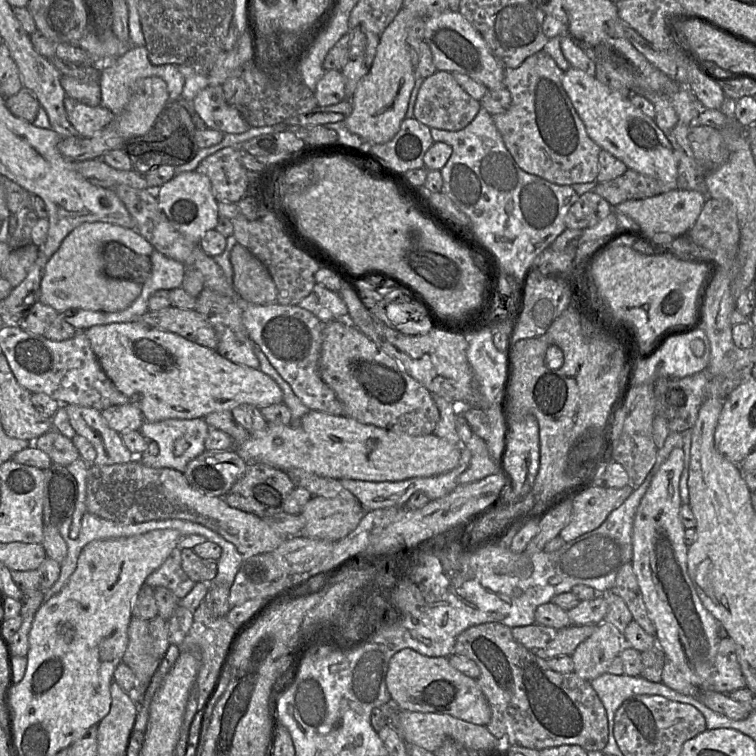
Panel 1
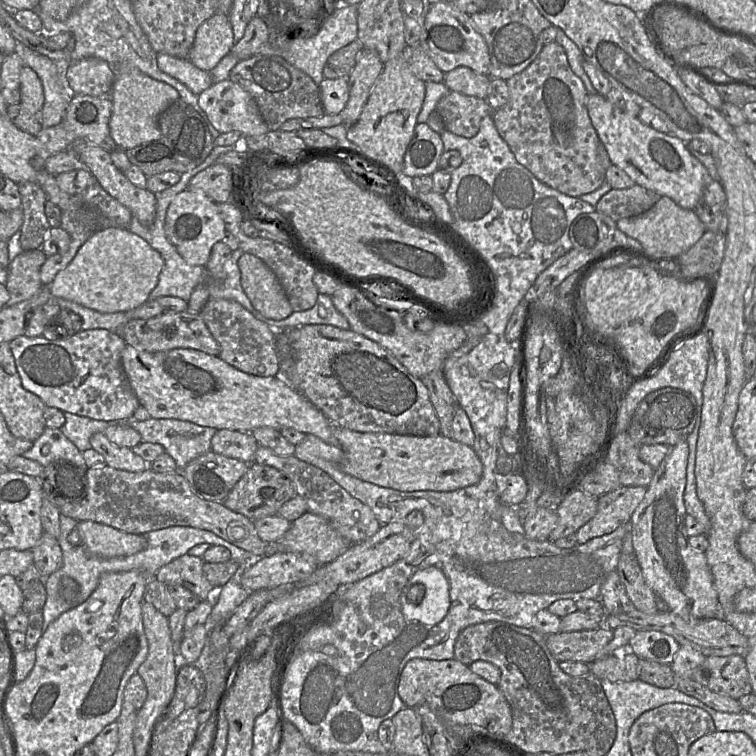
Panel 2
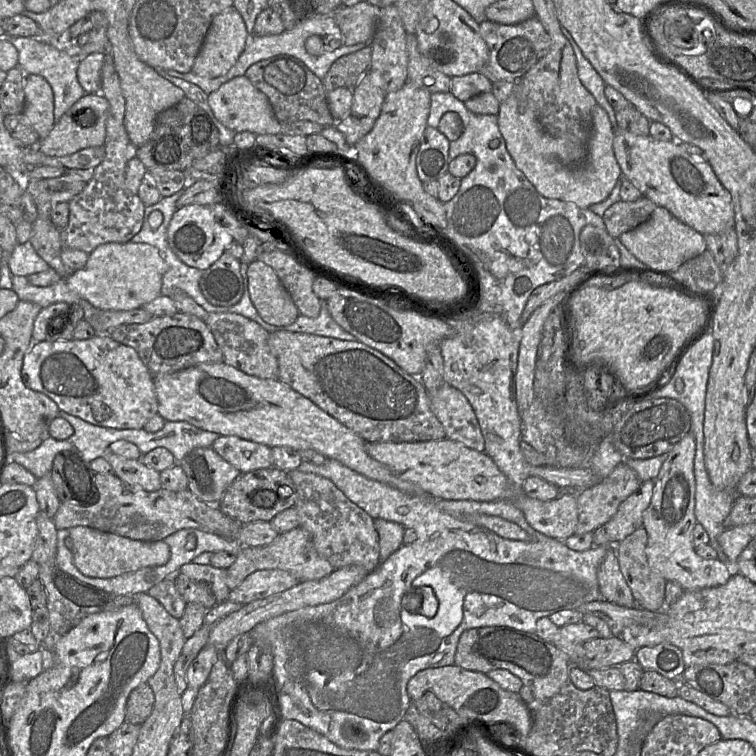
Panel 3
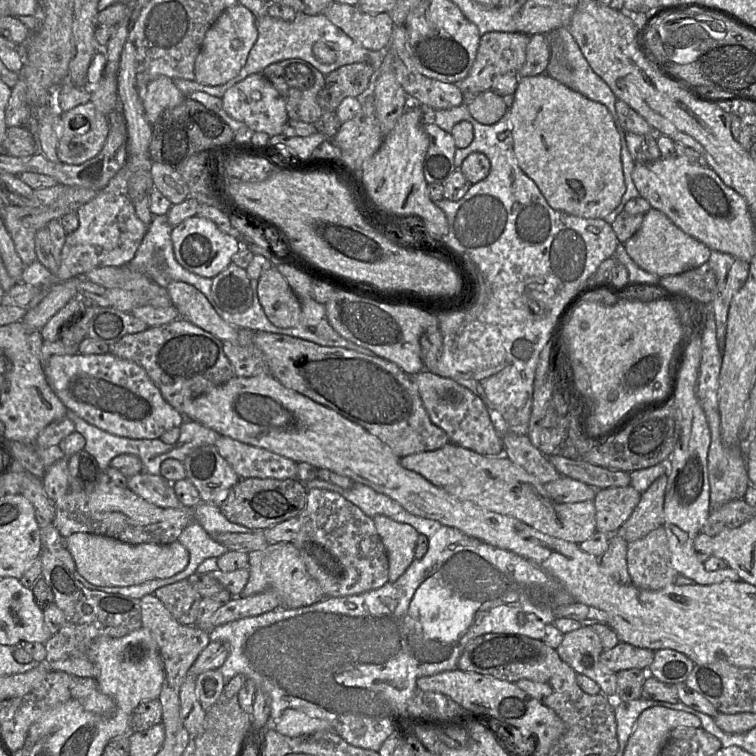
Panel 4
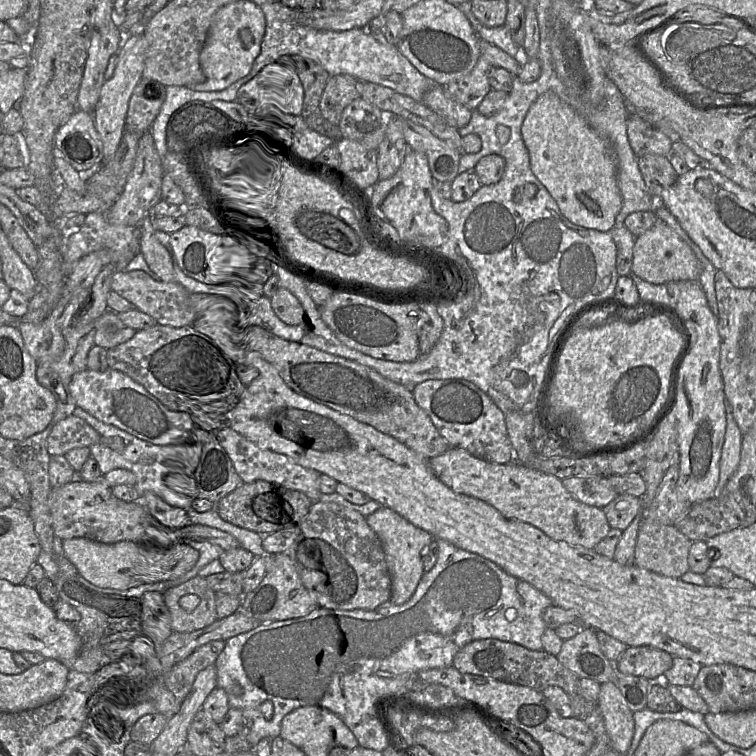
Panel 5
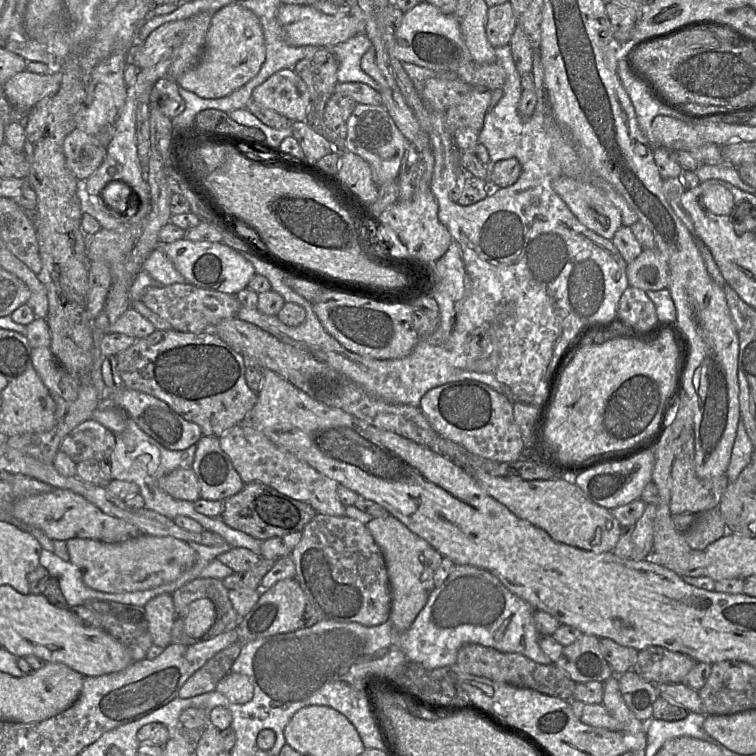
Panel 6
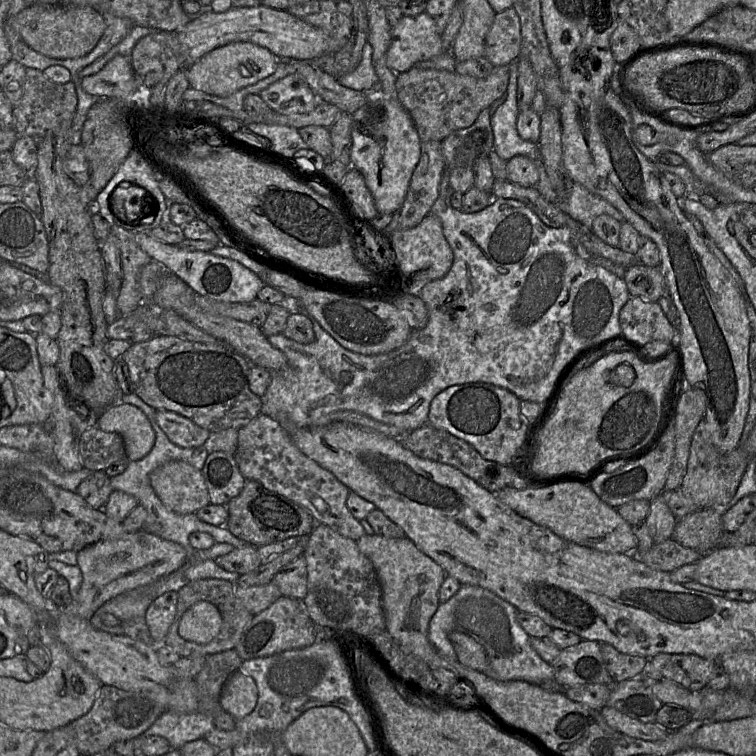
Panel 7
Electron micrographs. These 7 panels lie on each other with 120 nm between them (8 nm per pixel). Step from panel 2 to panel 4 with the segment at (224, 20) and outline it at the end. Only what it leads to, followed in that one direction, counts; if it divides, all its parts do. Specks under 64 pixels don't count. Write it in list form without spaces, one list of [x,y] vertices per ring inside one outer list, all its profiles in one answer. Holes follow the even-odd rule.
[[[237,3],[224,10],[205,34],[195,61],[195,80],[202,85],[219,86],[236,77],[257,38],[257,19],[248,8]]]

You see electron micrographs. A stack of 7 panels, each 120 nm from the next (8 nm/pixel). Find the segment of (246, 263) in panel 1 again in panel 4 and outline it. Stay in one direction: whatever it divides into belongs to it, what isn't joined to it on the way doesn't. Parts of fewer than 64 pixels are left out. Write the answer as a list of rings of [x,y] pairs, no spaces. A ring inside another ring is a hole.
[[[272,267],[264,271],[257,284],[258,298],[268,320],[279,328],[291,328],[301,320],[301,302],[294,294],[283,275]]]

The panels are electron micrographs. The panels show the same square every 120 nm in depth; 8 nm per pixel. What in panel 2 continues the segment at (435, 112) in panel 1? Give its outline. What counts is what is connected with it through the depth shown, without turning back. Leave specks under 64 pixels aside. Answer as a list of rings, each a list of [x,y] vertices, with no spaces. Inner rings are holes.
[[[454,91],[439,100],[435,111],[442,118],[447,131],[465,138],[474,137],[481,120],[493,112],[486,100]]]

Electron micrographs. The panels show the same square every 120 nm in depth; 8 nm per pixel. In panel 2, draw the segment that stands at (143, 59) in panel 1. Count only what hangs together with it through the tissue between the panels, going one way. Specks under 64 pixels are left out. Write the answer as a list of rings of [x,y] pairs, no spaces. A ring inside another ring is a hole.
[[[158,53],[157,64],[162,72],[182,82],[196,95],[214,84],[210,72],[199,69],[190,59]]]

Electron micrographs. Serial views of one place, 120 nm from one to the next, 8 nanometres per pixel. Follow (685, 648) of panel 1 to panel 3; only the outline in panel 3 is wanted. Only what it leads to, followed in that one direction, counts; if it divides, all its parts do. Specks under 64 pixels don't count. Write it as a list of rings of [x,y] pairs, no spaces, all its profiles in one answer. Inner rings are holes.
[[[688,433],[668,453],[654,482],[651,502],[642,516],[642,527],[648,539],[645,554],[649,566],[666,581],[678,583],[684,591],[712,588],[725,584],[734,570],[728,563],[719,559],[704,559],[696,551],[692,541],[692,532],[698,523],[695,517],[695,477],[694,457],[695,438]]]

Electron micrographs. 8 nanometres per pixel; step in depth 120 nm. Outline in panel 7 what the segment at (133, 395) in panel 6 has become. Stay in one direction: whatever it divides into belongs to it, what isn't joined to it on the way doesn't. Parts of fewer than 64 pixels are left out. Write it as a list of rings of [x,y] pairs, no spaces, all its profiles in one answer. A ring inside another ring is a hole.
[[[156,409],[155,421],[168,439],[183,448],[204,445],[211,432],[173,411]]]

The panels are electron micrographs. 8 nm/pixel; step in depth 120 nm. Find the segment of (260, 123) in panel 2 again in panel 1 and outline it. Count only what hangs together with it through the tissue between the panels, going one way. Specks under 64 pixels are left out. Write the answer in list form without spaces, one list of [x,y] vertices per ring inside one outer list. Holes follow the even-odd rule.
[[[222,85],[206,87],[195,96],[193,101],[196,112],[208,128],[225,134],[240,134],[252,128],[241,113],[227,103]]]

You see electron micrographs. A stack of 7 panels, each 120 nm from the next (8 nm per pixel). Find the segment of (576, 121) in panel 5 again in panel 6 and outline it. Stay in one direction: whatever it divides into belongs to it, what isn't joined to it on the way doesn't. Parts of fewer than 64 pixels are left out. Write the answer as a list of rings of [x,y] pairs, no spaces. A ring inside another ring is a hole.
[[[561,176],[553,182],[553,189],[580,223],[600,236],[612,240],[622,226],[620,210],[594,185]]]

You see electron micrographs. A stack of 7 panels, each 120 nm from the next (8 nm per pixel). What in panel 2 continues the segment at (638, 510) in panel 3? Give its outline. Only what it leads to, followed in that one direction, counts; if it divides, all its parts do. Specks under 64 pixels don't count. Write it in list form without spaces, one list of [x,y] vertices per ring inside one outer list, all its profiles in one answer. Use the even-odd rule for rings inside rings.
[[[620,486],[597,497],[596,514],[574,534],[577,543],[584,544],[629,524],[633,512],[645,496],[646,488]]]

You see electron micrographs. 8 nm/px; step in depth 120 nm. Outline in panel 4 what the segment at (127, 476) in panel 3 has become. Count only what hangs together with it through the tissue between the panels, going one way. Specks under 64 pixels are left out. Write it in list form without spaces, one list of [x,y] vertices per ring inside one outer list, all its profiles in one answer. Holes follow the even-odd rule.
[[[140,472],[127,478],[128,488],[147,502],[162,508],[178,508],[181,505],[172,483],[161,475]]]

